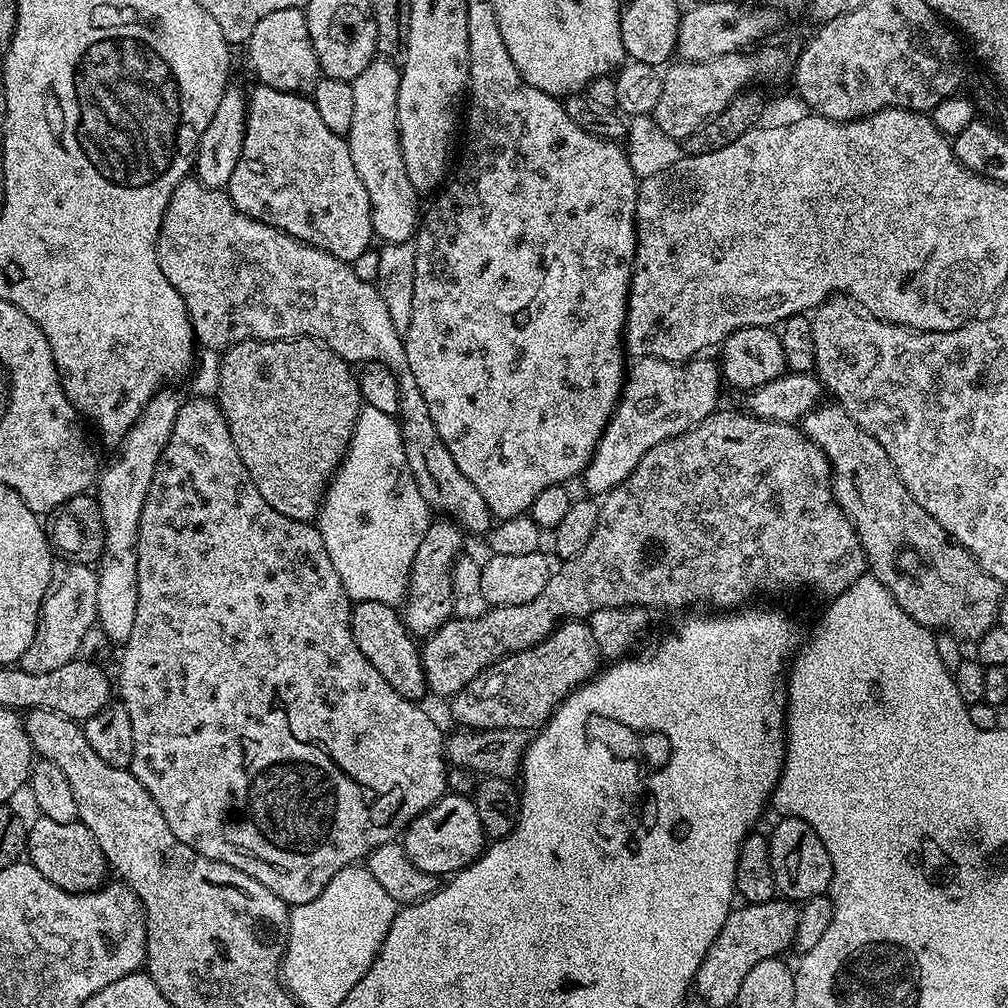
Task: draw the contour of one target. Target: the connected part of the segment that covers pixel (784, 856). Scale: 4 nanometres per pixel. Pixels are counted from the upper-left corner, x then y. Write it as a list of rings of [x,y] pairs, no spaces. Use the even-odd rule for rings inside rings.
[[[784,816],[776,824],[776,829],[768,836],[770,846],[770,866],[774,866],[774,878],[776,879],[777,893],[785,900],[803,902],[813,900],[816,896],[825,895],[832,886],[832,859],[822,846],[822,838],[806,822],[802,822],[793,816]]]

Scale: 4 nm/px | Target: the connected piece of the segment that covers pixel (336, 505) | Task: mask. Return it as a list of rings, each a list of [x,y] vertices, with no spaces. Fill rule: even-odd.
[[[361,407],[348,452],[328,481],[328,491],[324,494],[318,517],[326,554],[330,554],[330,562],[334,562],[334,570],[338,570],[338,578],[342,578],[349,600],[403,605],[408,594],[414,554],[418,554],[418,545],[422,543],[429,523],[428,503],[426,498],[422,498],[422,490],[418,490],[418,482],[414,482],[414,474],[410,474],[410,466],[406,462],[399,419],[382,414],[382,410]]]

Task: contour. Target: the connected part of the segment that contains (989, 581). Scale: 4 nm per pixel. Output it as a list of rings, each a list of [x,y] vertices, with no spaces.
[[[835,402],[821,403],[802,421],[802,431],[810,437],[828,456],[832,463],[832,492],[836,495],[836,505],[848,515],[848,519],[856,528],[858,538],[864,547],[871,575],[877,582],[886,586],[890,594],[923,628],[948,632],[961,641],[975,642],[991,628],[997,627],[1000,618],[1000,603],[1006,599],[1005,585],[1000,584],[986,570],[982,570],[976,557],[957,544],[952,537],[918,506],[918,502],[906,490],[902,478],[896,473],[894,462],[890,462],[890,454],[878,443],[846,410]]]

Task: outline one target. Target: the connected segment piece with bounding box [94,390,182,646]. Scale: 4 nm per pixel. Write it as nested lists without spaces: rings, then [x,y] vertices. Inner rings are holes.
[[[169,390],[157,392],[154,398],[145,406],[143,414],[134,422],[131,430],[124,435],[124,439],[118,445],[120,453],[116,461],[108,469],[101,471],[98,483],[94,488],[96,502],[100,506],[100,521],[104,524],[104,535],[102,537],[102,551],[98,561],[98,606],[96,607],[96,618],[99,628],[116,643],[123,645],[130,638],[130,630],[134,630],[134,614],[138,614],[138,530],[142,518],[142,506],[146,502],[146,494],[150,490],[150,482],[156,473],[158,462],[164,453],[166,442],[170,440],[170,430],[174,430],[174,418],[178,418],[178,410],[182,403],[181,397],[176,397]]]

